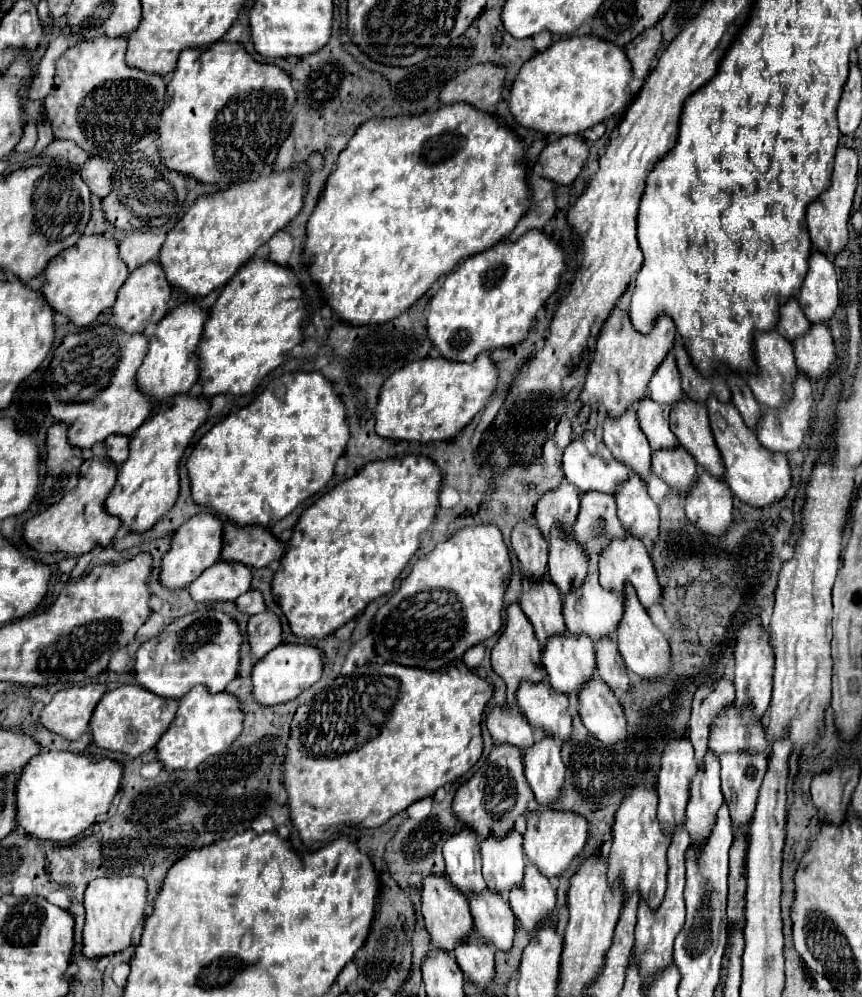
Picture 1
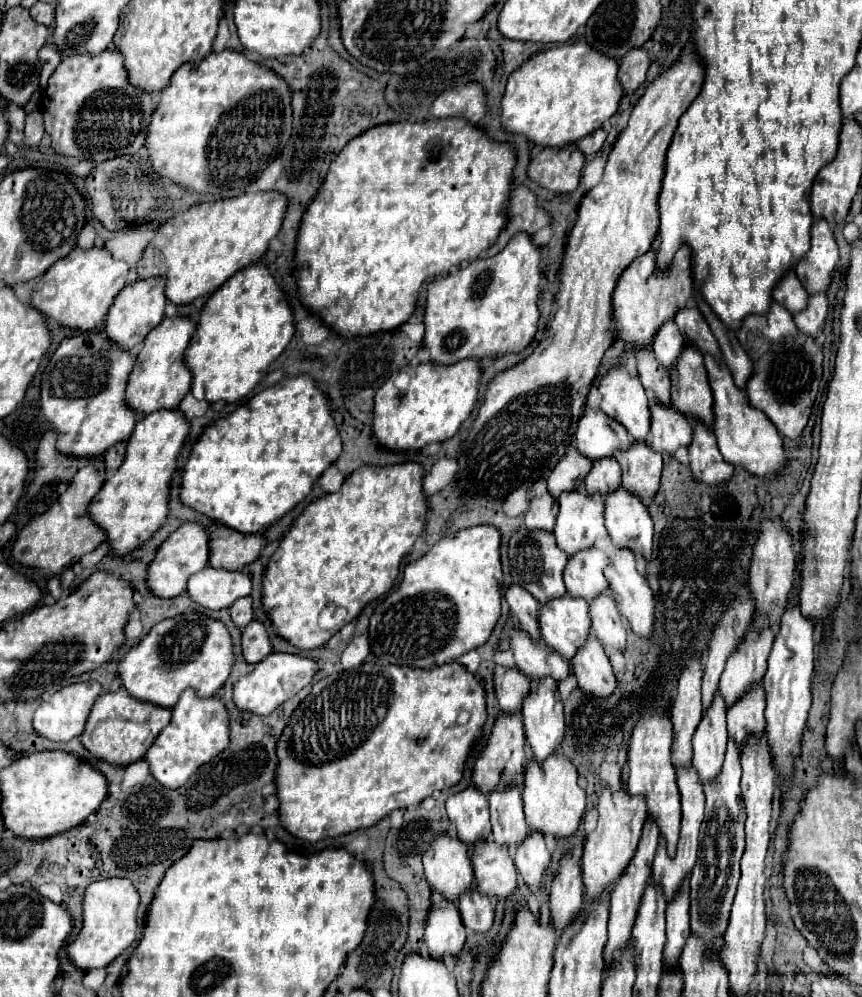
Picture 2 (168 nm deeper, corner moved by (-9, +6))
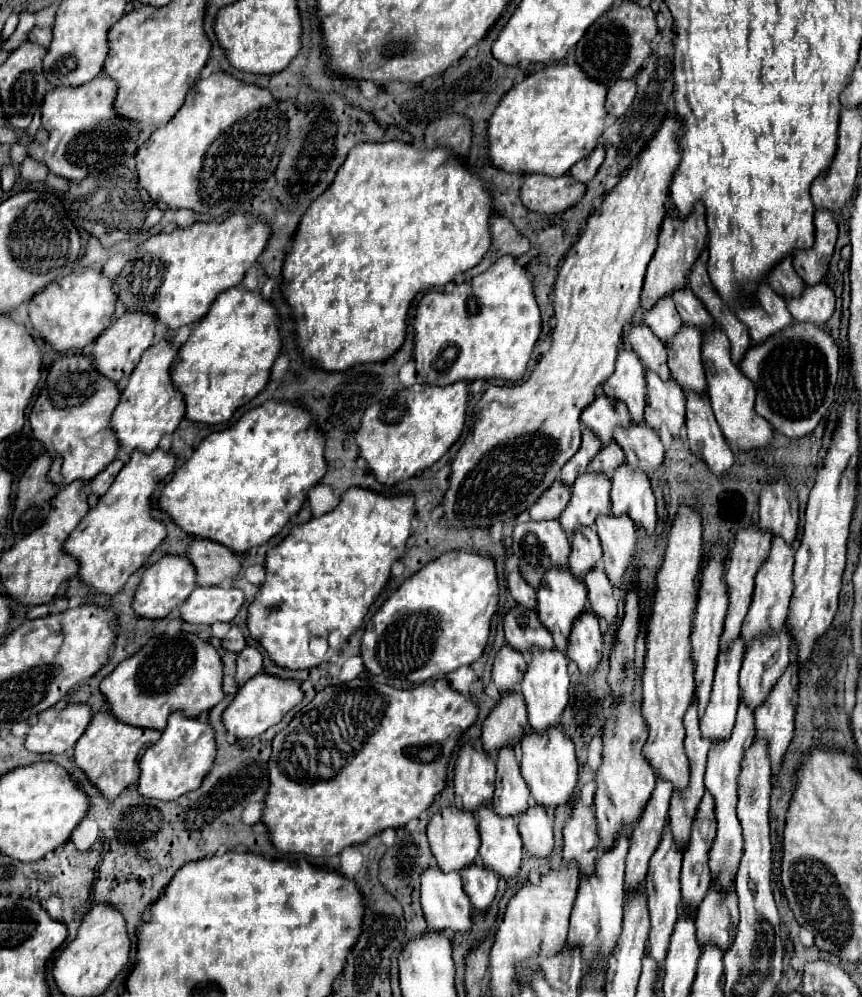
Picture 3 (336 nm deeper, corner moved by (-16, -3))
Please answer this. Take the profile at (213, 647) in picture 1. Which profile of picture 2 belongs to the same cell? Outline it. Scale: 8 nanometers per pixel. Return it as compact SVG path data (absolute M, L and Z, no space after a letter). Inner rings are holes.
M189 614L155 624L149 634L121 658L117 678L135 700L171 708L185 688L193 688L201 698L215 696L225 684L231 666L233 644L225 624L203 614Z

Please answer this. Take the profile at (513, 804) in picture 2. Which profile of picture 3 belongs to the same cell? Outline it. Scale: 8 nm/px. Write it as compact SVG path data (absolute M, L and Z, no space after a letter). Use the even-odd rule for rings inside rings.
M504 747L496 761L496 797L494 811L500 817L518 817L530 809L530 789L520 775L520 763L514 749Z

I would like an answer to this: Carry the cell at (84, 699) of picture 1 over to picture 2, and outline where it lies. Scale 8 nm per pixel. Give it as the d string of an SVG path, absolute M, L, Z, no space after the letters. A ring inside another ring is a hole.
M81 682L81 684L71 684L71 686L61 688L59 692L55 692L51 696L51 700L43 702L37 708L37 712L33 716L33 730L47 740L61 740L61 742L81 736L87 716L91 712L91 706L99 694L101 694L101 684L97 684L97 682Z

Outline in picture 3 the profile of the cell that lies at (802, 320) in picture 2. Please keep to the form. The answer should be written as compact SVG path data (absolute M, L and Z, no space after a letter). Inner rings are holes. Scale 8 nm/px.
M826 283L812 287L806 285L804 297L788 301L788 309L796 321L822 327L834 313L834 291Z

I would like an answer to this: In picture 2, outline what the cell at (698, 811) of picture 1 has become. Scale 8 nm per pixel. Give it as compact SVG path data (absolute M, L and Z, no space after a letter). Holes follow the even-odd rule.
M721 692L713 698L709 712L703 712L701 724L693 736L693 764L699 770L701 782L713 780L723 766L725 744L727 744L727 728L725 728L725 712L727 704L721 700Z

